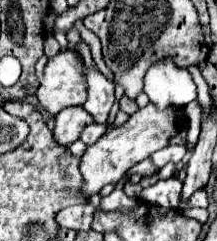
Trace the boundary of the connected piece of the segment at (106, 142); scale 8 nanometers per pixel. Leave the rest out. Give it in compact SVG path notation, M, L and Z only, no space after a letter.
M149 103L147 107L139 109L137 113L133 113L125 125L121 127L111 127L97 143L89 145L85 149L85 153L81 155L81 163L79 163L79 171L83 175L83 187L81 193L87 197L93 197L95 193L101 191L101 187L105 185L117 185L121 179L125 179L123 191L129 197L139 197L141 193L141 185L133 185L127 181L127 173L133 165L137 165L139 161L147 159L151 153L163 149L169 141L169 137L173 137L177 131L181 129L181 125L177 123L177 115L175 109L165 109L165 111L155 111L155 107Z

